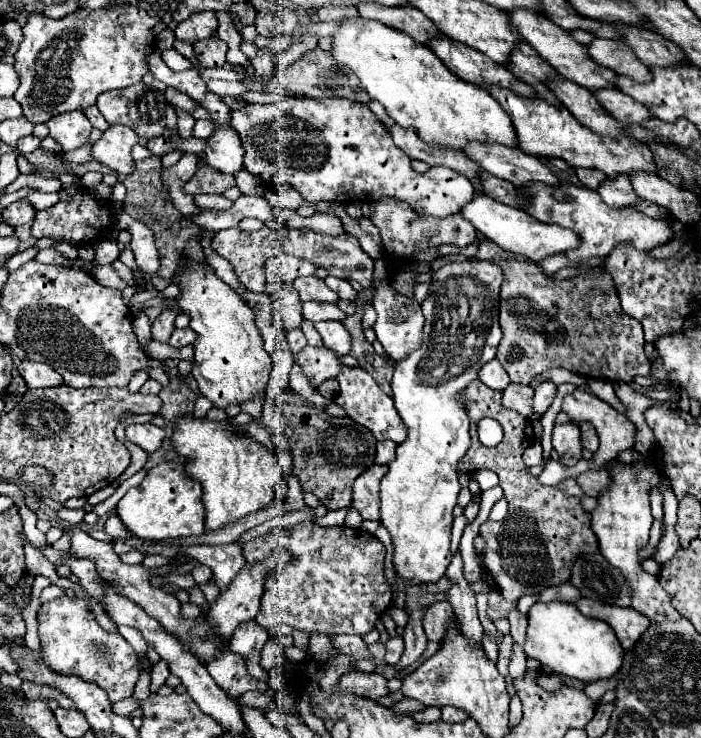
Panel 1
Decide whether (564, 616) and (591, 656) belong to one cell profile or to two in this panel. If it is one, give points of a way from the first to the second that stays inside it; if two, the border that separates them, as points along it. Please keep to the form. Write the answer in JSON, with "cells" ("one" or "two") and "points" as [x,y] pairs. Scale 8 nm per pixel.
{"cells":"one","points":[[570,637]]}

